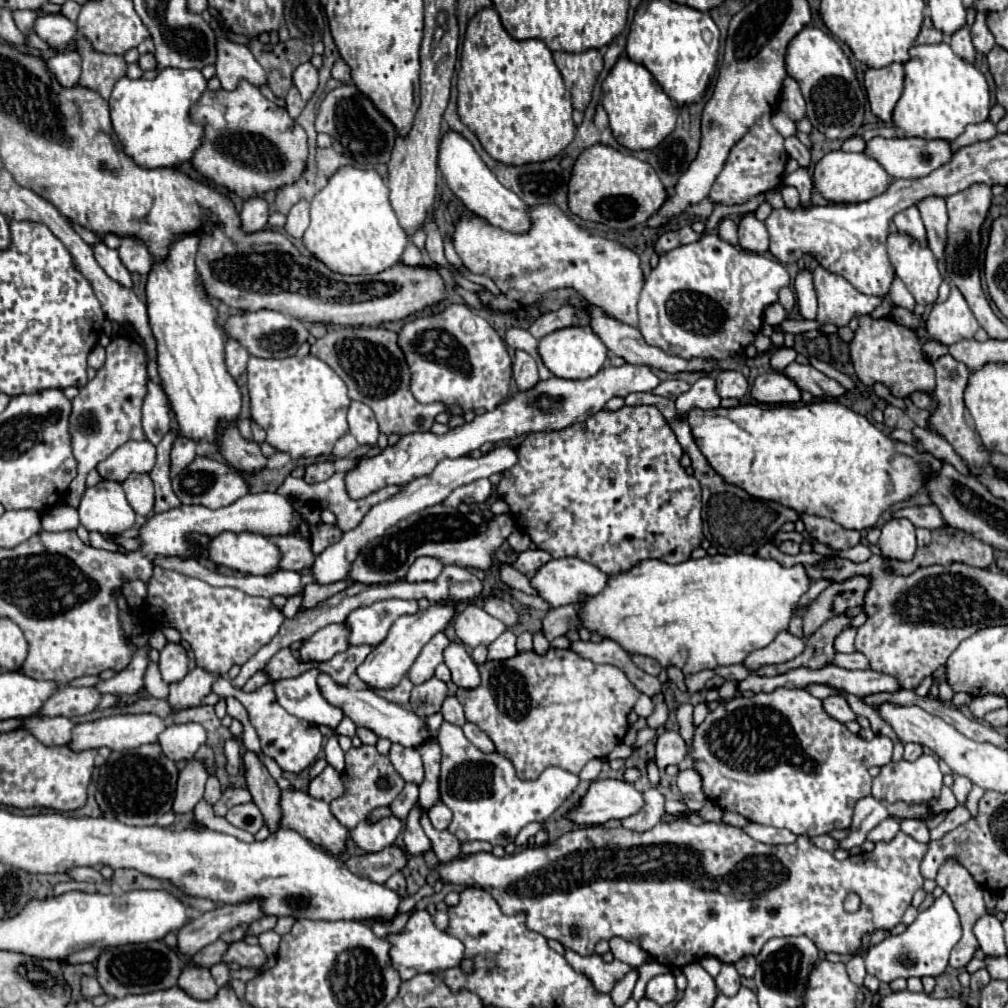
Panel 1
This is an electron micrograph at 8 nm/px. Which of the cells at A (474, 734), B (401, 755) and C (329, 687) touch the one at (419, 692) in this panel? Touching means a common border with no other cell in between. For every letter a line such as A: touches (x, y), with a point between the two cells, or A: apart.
A: apart
B: apart
C: touches (416, 713)

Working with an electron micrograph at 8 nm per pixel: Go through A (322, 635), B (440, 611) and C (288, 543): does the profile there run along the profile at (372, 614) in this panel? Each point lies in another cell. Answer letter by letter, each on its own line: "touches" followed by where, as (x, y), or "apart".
A: touches (349, 632)
B: touches (393, 623)
C: apart

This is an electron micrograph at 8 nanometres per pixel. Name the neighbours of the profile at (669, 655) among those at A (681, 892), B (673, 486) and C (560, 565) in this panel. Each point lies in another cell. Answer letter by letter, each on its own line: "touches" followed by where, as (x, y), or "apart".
A: apart
B: touches (647, 559)
C: touches (596, 594)

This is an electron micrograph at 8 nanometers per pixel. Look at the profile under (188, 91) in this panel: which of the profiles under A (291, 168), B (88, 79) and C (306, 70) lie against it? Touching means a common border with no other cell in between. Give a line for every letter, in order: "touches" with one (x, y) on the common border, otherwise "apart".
A: touches (196, 149)
B: touches (114, 85)
C: apart

